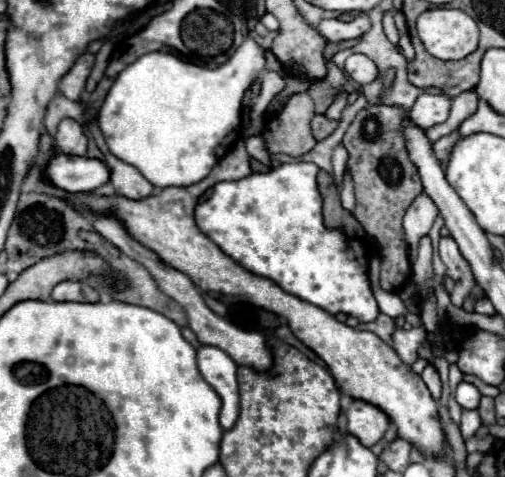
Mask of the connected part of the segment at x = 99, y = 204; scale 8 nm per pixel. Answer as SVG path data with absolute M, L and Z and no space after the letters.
M237 142L235 148L219 160L219 164L211 170L211 174L185 188L163 188L157 194L151 194L143 200L129 200L121 196L103 196L95 192L85 192L77 202L69 202L79 212L95 212L95 214L113 214L127 232L141 242L145 248L153 250L163 262L173 266L179 272L185 272L193 284L207 292L211 298L217 298L221 302L245 302L253 304L257 308L269 310L277 316L285 316L289 322L291 332L307 346L311 348L319 358L325 360L329 366L337 388L357 400L365 400L369 404L379 406L383 412L389 414L393 424L397 426L397 432L401 438L415 444L425 454L441 454L445 434L439 422L437 402L431 398L429 388L421 380L419 374L415 374L399 356L397 352L387 346L379 336L373 332L363 332L349 328L347 324L341 324L331 316L329 312L283 292L275 282L269 278L255 276L247 272L243 266L239 266L235 260L231 260L227 254L215 246L195 224L193 210L199 200L199 196L223 180L239 180L251 174L249 166L249 154L245 150L243 142Z

